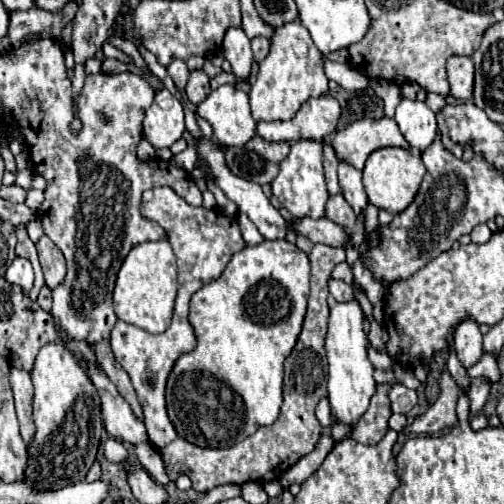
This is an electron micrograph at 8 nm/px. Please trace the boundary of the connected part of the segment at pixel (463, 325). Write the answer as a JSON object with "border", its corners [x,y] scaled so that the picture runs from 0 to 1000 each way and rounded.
{"border":[[[921,633],[901,649],[901,692],[909,700],[909,712],[917,716],[921,728],[940,724],[956,700],[956,661],[952,661],[952,645],[940,633]]]}

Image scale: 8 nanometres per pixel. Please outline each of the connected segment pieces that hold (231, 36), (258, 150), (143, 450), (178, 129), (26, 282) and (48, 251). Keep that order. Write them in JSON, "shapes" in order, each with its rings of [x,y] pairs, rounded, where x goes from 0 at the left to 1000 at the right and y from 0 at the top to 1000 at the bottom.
{"shapes":[[[[456,54],[444,69],[444,113],[460,129],[460,145],[476,157],[492,157],[496,137],[500,137],[500,97],[496,97],[496,77],[488,73],[480,54]]],[[[504,268],[488,288],[452,292],[444,300],[444,312],[452,335],[464,347],[524,367],[540,363],[552,343],[556,319],[571,308],[571,296],[571,284],[532,284],[516,280],[516,272]]],[[[298,879],[270,883],[270,903],[274,903],[282,927],[286,927],[317,962],[333,962],[333,958],[341,954],[341,950],[333,946],[329,931],[325,931],[325,919],[321,919],[317,899],[313,899]]],[[[333,177],[313,181],[286,232],[286,272],[306,292],[337,292],[361,272],[365,260],[361,204]]],[[[32,510],[12,538],[12,558],[44,569],[48,581],[60,581],[60,573],[67,565],[67,534],[63,534],[60,518],[44,514],[44,510]]],[[[91,466],[79,470],[79,478],[71,482],[71,494],[75,494],[75,510],[79,510],[79,526],[87,538],[91,565],[99,573],[107,573],[111,565],[119,565],[119,558],[127,558],[127,542],[131,542],[127,506]]]]}

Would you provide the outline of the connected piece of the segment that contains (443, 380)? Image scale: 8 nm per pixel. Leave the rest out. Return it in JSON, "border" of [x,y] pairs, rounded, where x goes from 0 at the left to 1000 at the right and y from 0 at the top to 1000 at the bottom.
{"border":[[[881,732],[877,748],[873,748],[873,784],[865,792],[865,800],[857,808],[849,808],[849,815],[821,831],[817,843],[810,843],[802,855],[810,859],[873,859],[889,847],[897,847],[905,839],[905,800],[913,792],[913,768],[909,760],[897,752],[897,744]]]}

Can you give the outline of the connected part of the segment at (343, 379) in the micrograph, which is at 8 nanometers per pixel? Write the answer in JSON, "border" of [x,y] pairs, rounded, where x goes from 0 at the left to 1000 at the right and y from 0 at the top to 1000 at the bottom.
{"border":[[[706,593],[687,601],[667,601],[655,609],[651,661],[647,661],[647,696],[651,696],[651,792],[659,823],[671,839],[706,843],[710,831],[726,819],[738,784],[746,780],[746,756],[738,748],[742,724],[730,708],[730,665],[718,653],[722,621]]]}

